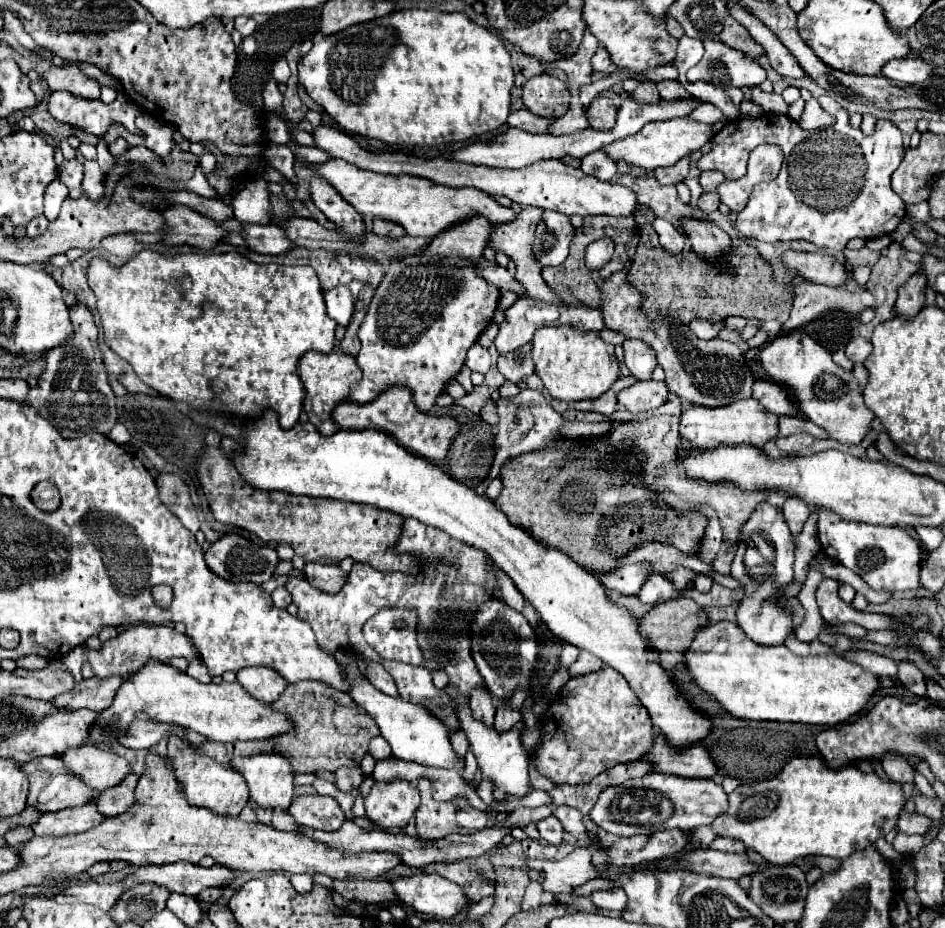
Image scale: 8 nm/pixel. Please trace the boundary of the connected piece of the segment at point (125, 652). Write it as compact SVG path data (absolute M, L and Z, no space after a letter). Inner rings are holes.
M139 624L139 626L125 628L119 636L103 642L99 650L93 650L87 646L77 646L75 650L71 650L71 654L63 656L61 662L67 666L67 670L71 670L75 682L79 682L81 668L85 664L91 666L91 670L95 672L97 678L109 678L109 676L127 676L127 674L135 672L139 666L143 666L149 658L155 658L159 662L167 662L169 658L175 658L175 656L183 656L187 660L193 660L197 656L193 642L185 634L175 632L175 628L169 628L169 626Z

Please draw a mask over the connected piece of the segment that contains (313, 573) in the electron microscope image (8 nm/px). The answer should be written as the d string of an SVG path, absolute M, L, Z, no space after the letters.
M319 562L307 564L303 572L311 582L311 586L327 594L337 594L347 580L347 574L339 566L323 566Z

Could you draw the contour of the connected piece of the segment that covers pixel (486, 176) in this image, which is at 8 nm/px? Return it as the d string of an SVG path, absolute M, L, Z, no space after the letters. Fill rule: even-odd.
M317 126L311 132L315 146L327 152L333 158L341 158L349 164L373 170L373 172L383 172L383 174L413 174L413 176L423 176L439 184L463 188L463 186L473 186L477 190L483 190L485 194L503 194L511 198L517 204L523 206L535 206L543 210L555 210L565 216L587 216L587 214L615 214L615 216L629 216L637 208L637 198L635 194L621 186L621 184L611 184L611 182L601 182L597 178L591 178L583 174L579 168L567 166L561 160L539 160L531 166L519 168L519 170L503 170L503 168L489 168L489 166L475 166L475 164L465 164L465 162L455 162L447 158L417 158L411 154L403 152L387 152L387 154L375 154L365 148L361 148L347 132L329 128L329 126Z

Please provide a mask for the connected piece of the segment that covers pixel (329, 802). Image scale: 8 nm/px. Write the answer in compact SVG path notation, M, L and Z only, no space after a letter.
M319 794L299 796L293 800L289 808L297 824L303 824L315 830L333 832L333 830L339 830L339 826L347 820L341 806L331 796L319 796Z

